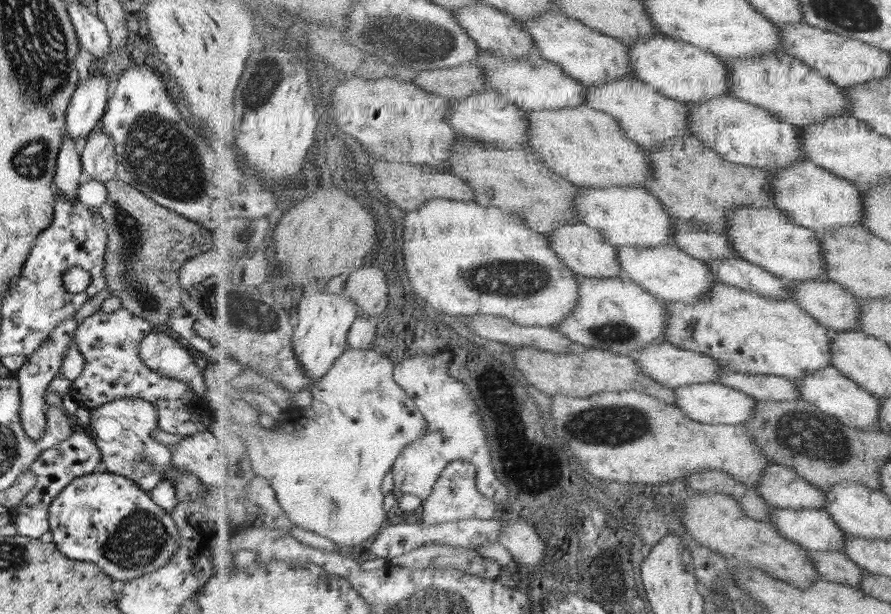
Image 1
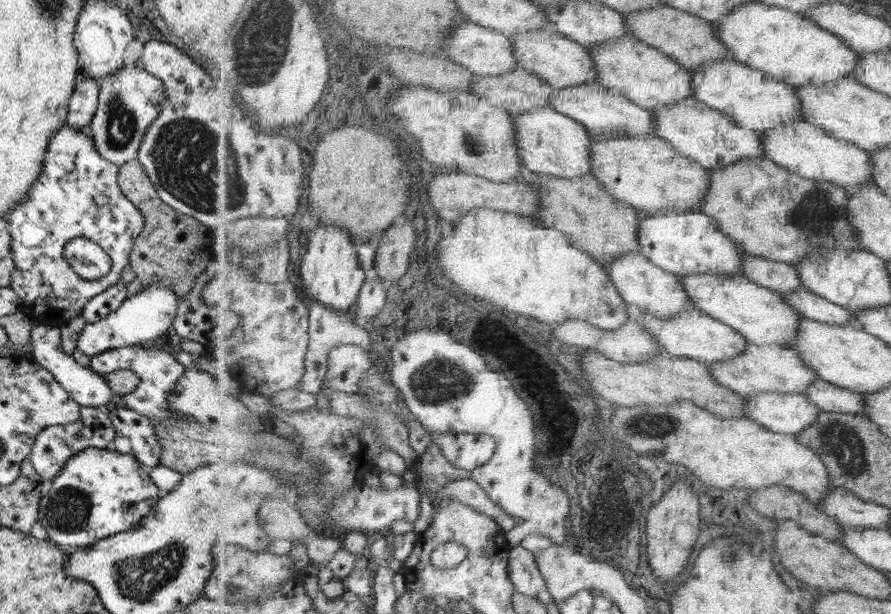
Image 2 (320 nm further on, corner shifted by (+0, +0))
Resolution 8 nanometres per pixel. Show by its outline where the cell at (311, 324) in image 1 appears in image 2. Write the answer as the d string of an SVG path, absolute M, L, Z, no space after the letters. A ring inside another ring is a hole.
M318 223L309 237L307 252L300 263L300 276L305 294L319 304L335 310L349 310L357 307L361 289L368 275L358 257L358 245L352 234L339 225Z

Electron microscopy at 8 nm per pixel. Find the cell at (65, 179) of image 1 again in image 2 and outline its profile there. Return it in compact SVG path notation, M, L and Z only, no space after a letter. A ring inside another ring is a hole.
M83 78L72 90L65 124L73 130L87 128L98 101L98 82Z

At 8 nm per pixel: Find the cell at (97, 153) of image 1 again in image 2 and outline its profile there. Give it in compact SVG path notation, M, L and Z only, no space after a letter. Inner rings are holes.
M135 63L123 64L119 70L101 79L98 82L96 109L87 126L87 132L93 140L93 150L118 167L135 159L147 127L159 114L164 96L159 80L145 70L139 70Z

